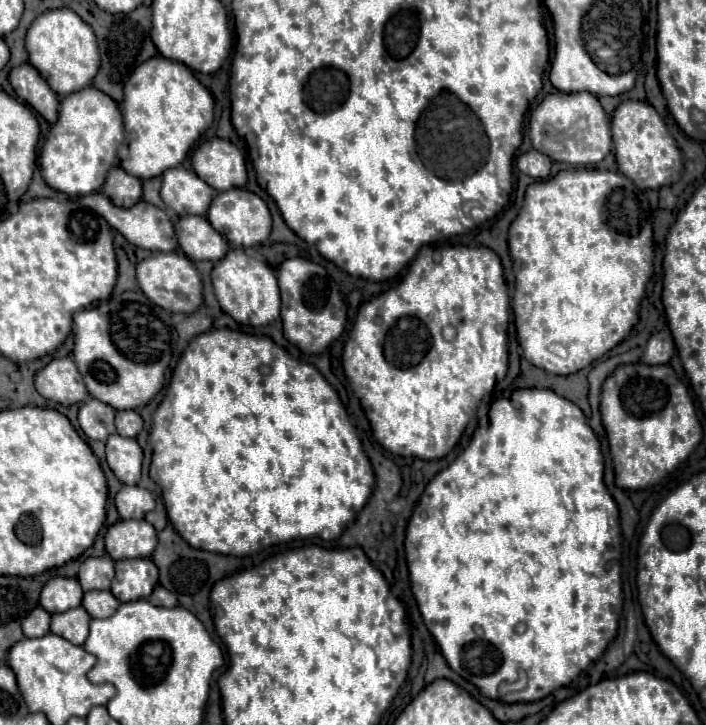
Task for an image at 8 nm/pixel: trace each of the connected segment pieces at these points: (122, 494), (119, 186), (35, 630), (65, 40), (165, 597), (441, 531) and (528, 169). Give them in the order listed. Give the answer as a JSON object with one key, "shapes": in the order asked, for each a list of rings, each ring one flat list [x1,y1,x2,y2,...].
{"shapes":[[[124,485,116,493,116,507,120,519,142,519,148,511,154,509,154,497,144,487]],[[112,167,102,187,102,193,120,207,132,207,142,197,142,181,134,179,134,175,126,175,122,167]],[[34,607,30,615,22,621,22,631,26,637,42,637,50,631,50,613,42,611,42,607]],[[66,7,46,11,32,21,26,33,26,49,30,63,58,95,68,95,88,87,100,67,100,53,92,27]],[[158,585,158,587,154,589,154,595,150,595,148,601,154,603,154,605,162,605,162,607,176,607,176,605,178,605,176,595,170,593,170,591,166,591,162,585]],[[516,389,508,398,495,399,488,415,481,417,479,421,482,425,474,433,467,448,450,467,440,471,428,483,426,491,422,493,408,521,404,545,406,545,412,593,418,601,422,619,426,627,430,629,430,633,434,635,444,659,460,677,474,683,484,695,492,699,500,699,500,693,498,693,500,681,514,681,518,677,518,669,524,669,519,670,519,677,516,681,521,681,523,674,524,682,526,682,525,675,528,675,528,687,520,685,517,691,507,693,504,701,507,703,538,701,550,695,554,689,572,683,592,661,600,659,600,655,604,653,604,649,616,635,620,613,614,607,614,593,622,593,622,591,616,591,616,589,622,589,620,565,616,563,610,571,606,571,604,563,610,559,616,559,616,561,620,559,622,537,620,537,618,507,604,485,604,461,602,461,598,439,594,431,588,427,584,413,568,399,562,399,554,391,548,391,548,389]],[[530,149,530,151,518,155,518,159,516,159,516,167,518,167,522,173,534,177,534,179,546,179,546,177,550,175,552,161,550,161,548,155]]]}

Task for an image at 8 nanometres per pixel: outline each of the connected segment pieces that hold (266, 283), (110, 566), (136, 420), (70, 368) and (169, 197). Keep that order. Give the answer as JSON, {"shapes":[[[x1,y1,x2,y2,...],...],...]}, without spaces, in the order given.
{"shapes":[[[242,247,230,249,212,269,212,285,224,313,242,325,268,325,280,315,280,291,274,271,260,259,250,257]],[[110,557,86,559,80,565,78,581,84,591,92,589,110,589,110,581,114,579,114,561]],[[116,411,116,429,124,437,136,437,142,431,142,417,136,411]],[[72,357,52,359,42,367,36,373,36,389,42,397,60,405,80,403,88,397,86,385,82,383,82,375]],[[172,167,162,175,160,197,176,215,206,215,214,195,216,191,190,169]]]}

